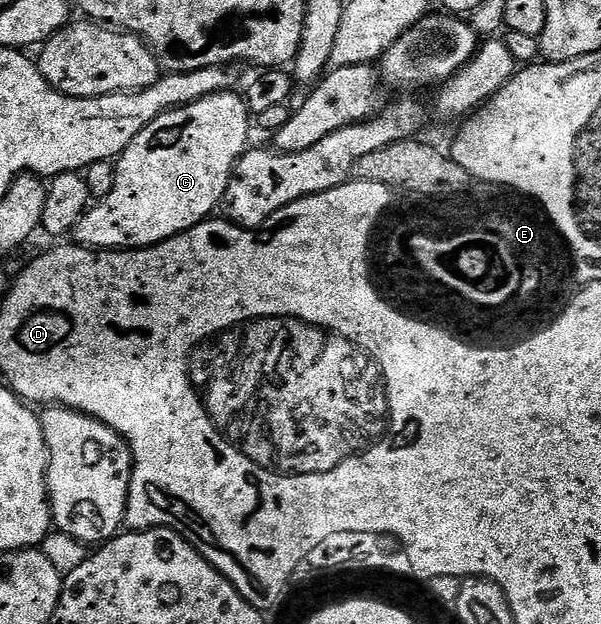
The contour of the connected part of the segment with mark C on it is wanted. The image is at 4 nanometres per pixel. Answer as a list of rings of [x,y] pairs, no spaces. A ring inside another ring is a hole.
[[[232,89],[221,90],[218,94],[203,96],[203,100],[195,100],[178,110],[169,110],[165,114],[160,114],[155,120],[151,120],[151,124],[147,124],[147,128],[143,128],[143,132],[139,132],[139,136],[135,136],[135,140],[131,140],[131,144],[127,144],[127,148],[121,153],[121,157],[116,159],[115,184],[111,188],[111,192],[107,197],[94,201],[79,220],[75,231],[76,245],[90,250],[144,250],[146,246],[158,246],[161,242],[166,242],[168,238],[174,238],[175,235],[187,232],[198,226],[200,222],[206,221],[212,215],[209,213],[216,206],[218,209],[224,203],[225,193],[229,187],[235,164],[250,145],[249,122],[251,126],[251,115],[244,97],[240,93],[233,93]]]

